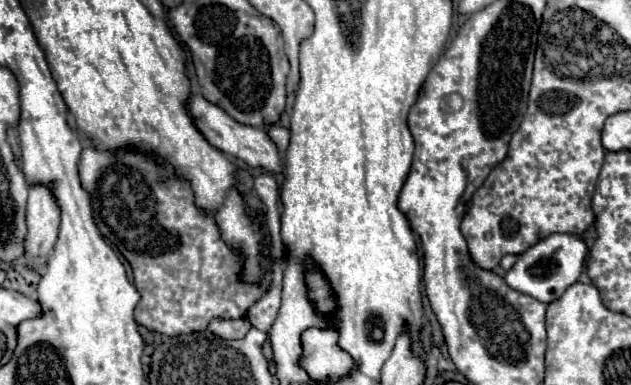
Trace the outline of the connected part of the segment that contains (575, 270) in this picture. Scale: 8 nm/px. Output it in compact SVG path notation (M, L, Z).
M550 234L532 248L528 248L528 252L518 256L516 264L504 274L504 282L510 288L548 304L556 300L556 296L560 296L568 286L572 286L580 278L586 252L588 246L578 234Z

